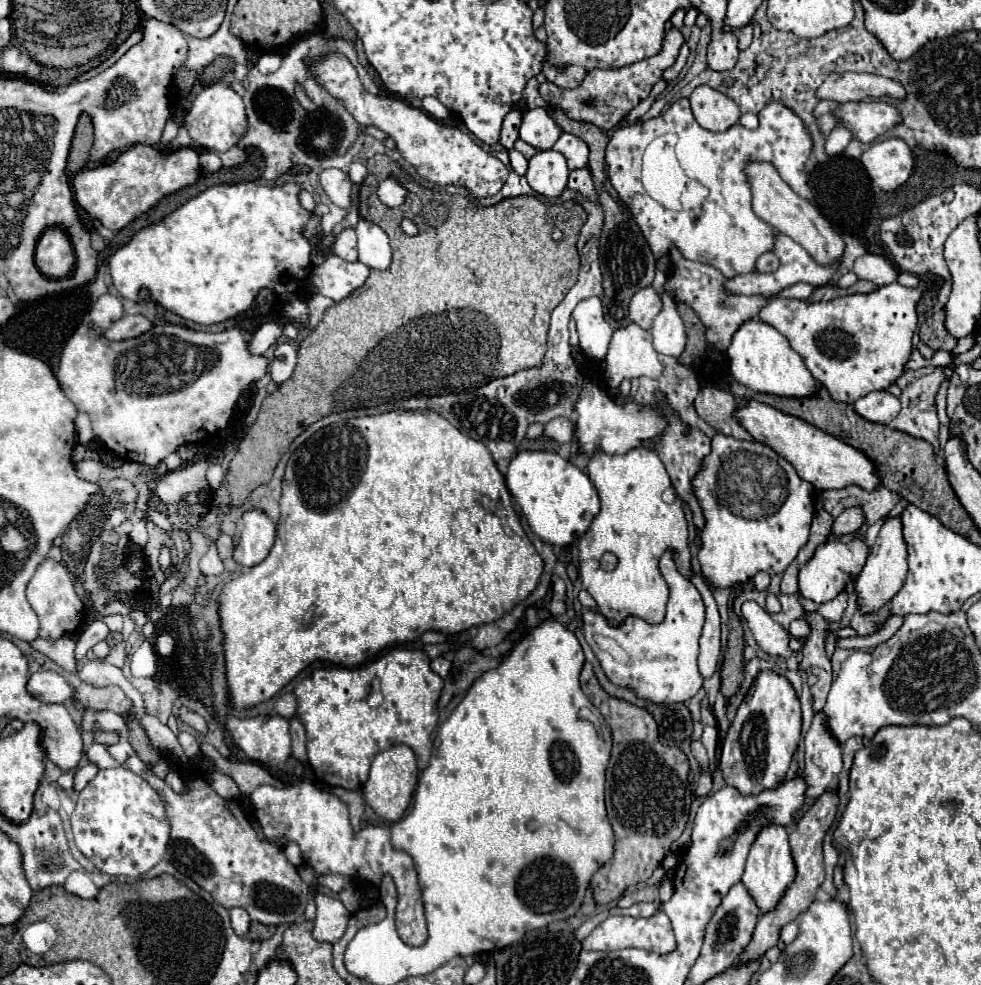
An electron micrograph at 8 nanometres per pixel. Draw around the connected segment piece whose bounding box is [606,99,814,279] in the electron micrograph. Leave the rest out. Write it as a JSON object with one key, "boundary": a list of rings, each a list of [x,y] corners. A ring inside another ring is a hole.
{"boundary":[[[678,99],[666,113],[646,123],[634,123],[614,131],[606,149],[608,177],[624,205],[630,209],[656,259],[668,255],[670,249],[676,247],[686,259],[708,263],[720,269],[728,279],[756,271],[758,257],[774,249],[774,229],[752,211],[752,189],[748,175],[744,173],[750,161],[772,163],[794,193],[814,201],[808,177],[802,173],[812,153],[812,139],[804,121],[782,101],[766,103],[758,113],[758,119],[758,129],[744,129],[736,123],[728,131],[712,133],[696,123],[688,99]],[[660,133],[676,133],[678,141],[674,153],[680,167],[688,179],[694,179],[694,183],[708,189],[708,201],[704,201],[700,209],[692,209],[692,213],[668,213],[668,209],[660,209],[640,183],[640,153],[644,153],[644,145]]]}

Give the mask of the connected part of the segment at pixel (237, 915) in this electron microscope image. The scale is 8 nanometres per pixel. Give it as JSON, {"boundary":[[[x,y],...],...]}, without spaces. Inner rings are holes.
{"boundary":[[[232,909],[230,911],[230,917],[232,917],[232,927],[236,929],[236,933],[240,935],[246,935],[248,933],[248,925],[250,925],[250,917],[248,913],[244,913],[244,909]]]}

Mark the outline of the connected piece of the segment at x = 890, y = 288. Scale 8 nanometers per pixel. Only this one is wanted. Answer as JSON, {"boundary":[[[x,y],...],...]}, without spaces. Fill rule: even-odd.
{"boundary":[[[898,281],[864,295],[808,303],[774,297],[758,317],[778,329],[804,359],[812,377],[824,385],[834,401],[854,403],[872,391],[888,389],[902,373],[912,353],[912,335],[918,327],[916,303],[924,287],[902,287]]]}

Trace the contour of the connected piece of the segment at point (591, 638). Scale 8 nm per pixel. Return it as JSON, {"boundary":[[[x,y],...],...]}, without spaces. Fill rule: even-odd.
{"boundary":[[[666,551],[660,559],[660,571],[670,587],[666,619],[660,625],[648,625],[636,617],[628,617],[622,625],[612,627],[604,615],[586,611],[582,615],[582,631],[586,642],[598,657],[608,679],[620,687],[630,687],[638,697],[652,703],[682,703],[698,693],[702,675],[698,673],[698,639],[704,625],[704,605],[698,589],[676,569],[673,553]]]}

